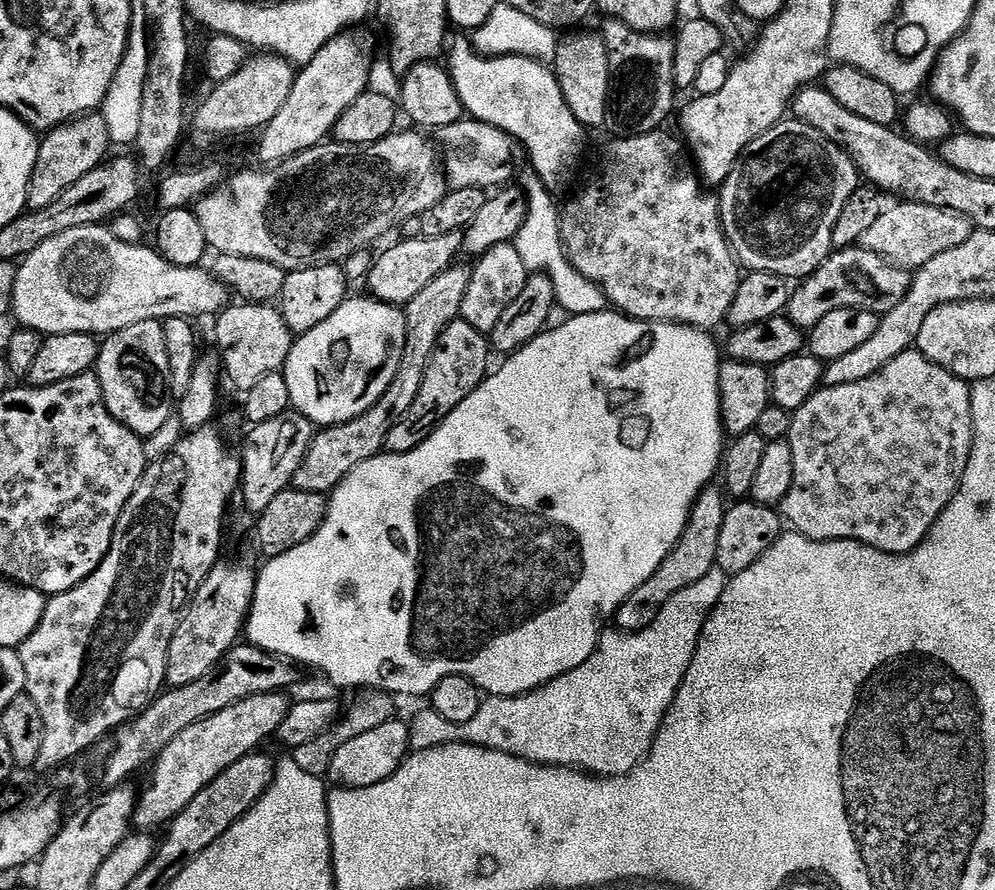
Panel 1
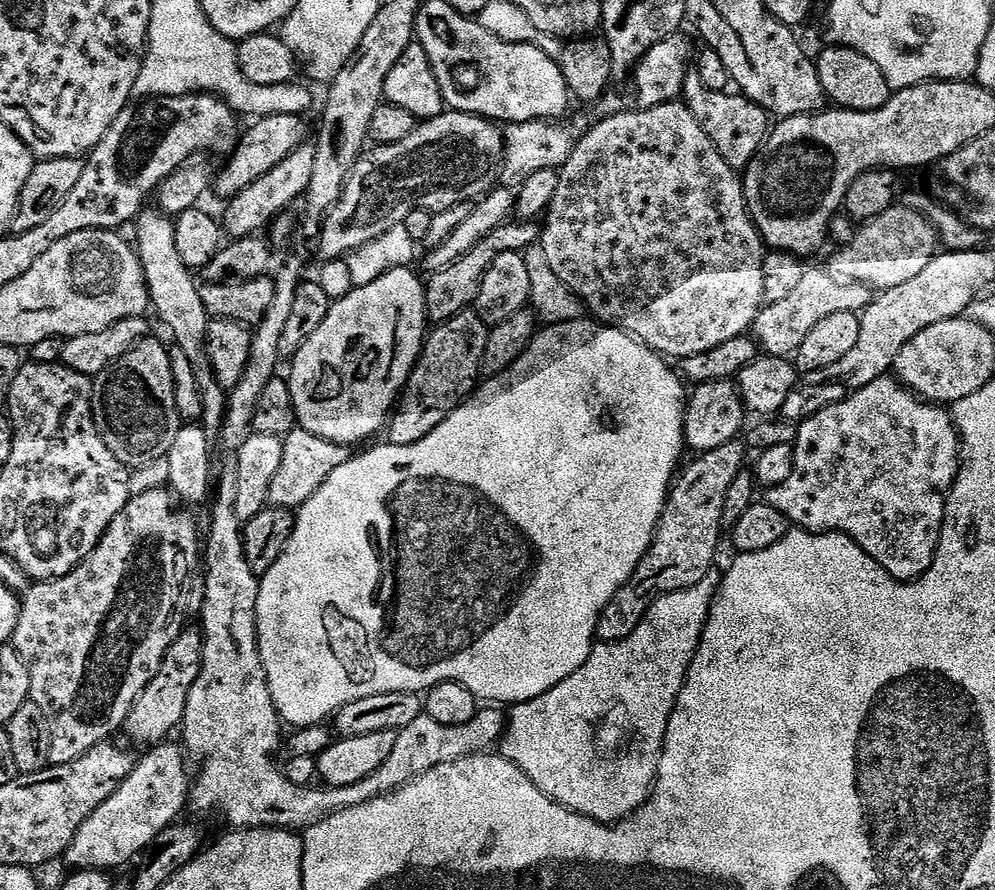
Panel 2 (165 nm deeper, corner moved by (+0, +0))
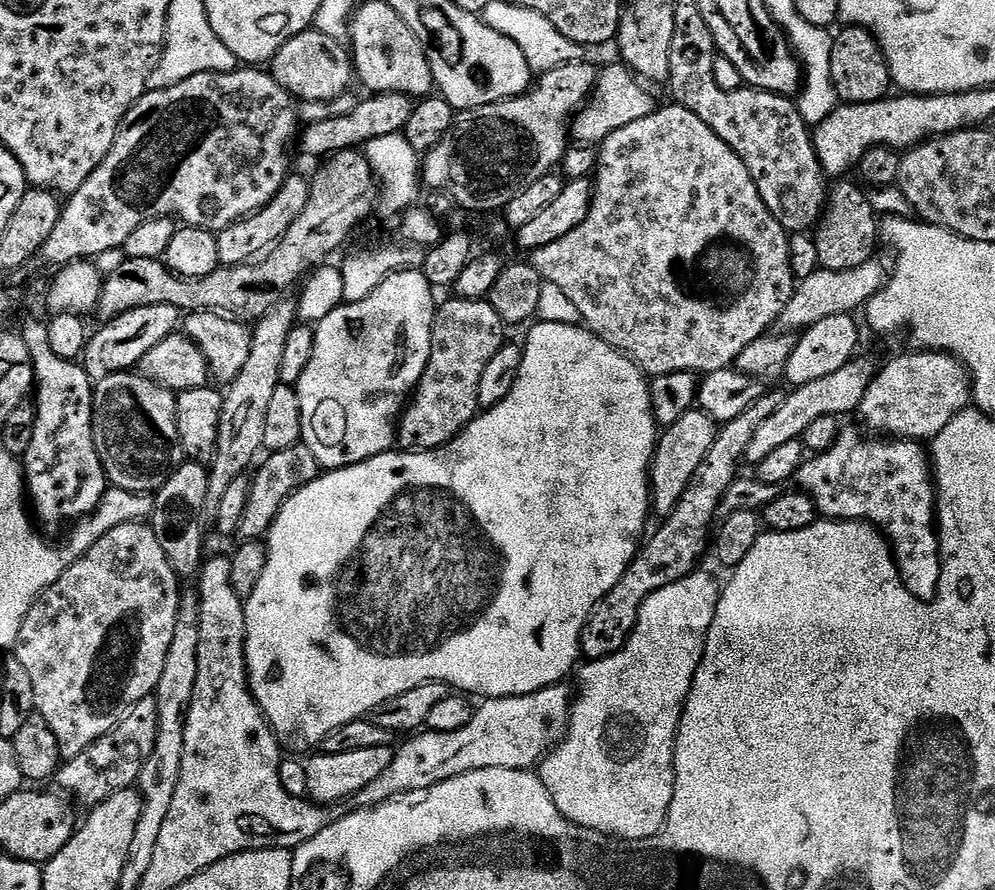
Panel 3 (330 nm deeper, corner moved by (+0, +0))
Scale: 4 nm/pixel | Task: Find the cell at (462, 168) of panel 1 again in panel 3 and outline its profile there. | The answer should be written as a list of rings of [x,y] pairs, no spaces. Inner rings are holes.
[[[615,62],[608,69],[603,69],[599,75],[596,90],[592,93],[587,104],[576,113],[574,123],[571,125],[570,132],[574,137],[575,143],[580,146],[599,146],[603,144],[604,139],[616,130],[622,130],[623,127],[630,126],[632,122],[638,122],[638,118],[646,118],[651,112],[656,111],[657,101],[652,101],[652,96],[647,92],[645,85],[634,75],[631,70],[623,63]]]

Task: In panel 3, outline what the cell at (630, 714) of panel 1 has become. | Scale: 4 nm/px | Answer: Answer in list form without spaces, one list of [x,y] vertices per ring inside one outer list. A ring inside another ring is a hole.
[[[703,570],[694,571],[670,586],[662,586],[662,590],[654,590],[654,594],[650,594],[644,605],[640,607],[640,617],[636,620],[636,629],[628,638],[628,645],[618,654],[585,663],[585,668],[579,669],[579,672],[581,671],[580,697],[575,697],[574,703],[571,705],[571,720],[568,724],[567,735],[560,741],[555,750],[544,757],[538,768],[540,781],[544,783],[550,796],[554,798],[554,804],[558,806],[561,817],[568,824],[577,824],[607,836],[615,836],[618,840],[641,840],[650,837],[659,830],[660,822],[662,822],[668,806],[668,800],[670,800],[670,790],[672,790],[671,755],[676,750],[676,735],[680,729],[680,719],[684,713],[684,704],[688,700],[696,671],[704,657],[708,631],[714,622],[714,614],[720,601],[721,591],[721,585],[719,583],[716,585],[715,578]]]

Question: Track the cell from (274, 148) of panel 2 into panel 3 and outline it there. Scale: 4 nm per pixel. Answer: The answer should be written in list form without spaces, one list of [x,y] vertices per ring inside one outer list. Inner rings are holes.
[[[381,92],[368,99],[372,100],[363,101],[361,99],[354,111],[348,116],[309,123],[299,137],[298,148],[301,148],[308,156],[331,158],[336,153],[344,152],[348,148],[359,149],[371,142],[372,139],[386,138],[403,133],[405,126],[412,120],[413,97],[403,96],[397,92]]]

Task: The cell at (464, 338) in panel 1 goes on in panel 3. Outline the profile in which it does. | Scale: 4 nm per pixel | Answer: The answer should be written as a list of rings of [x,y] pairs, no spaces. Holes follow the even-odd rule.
[[[451,299],[439,305],[428,365],[398,421],[398,444],[405,452],[443,449],[476,419],[481,411],[482,374],[506,343],[504,319],[487,299]]]

